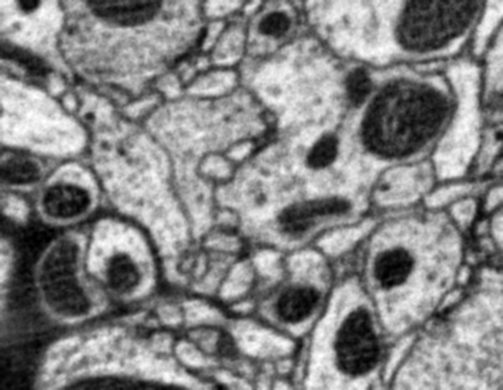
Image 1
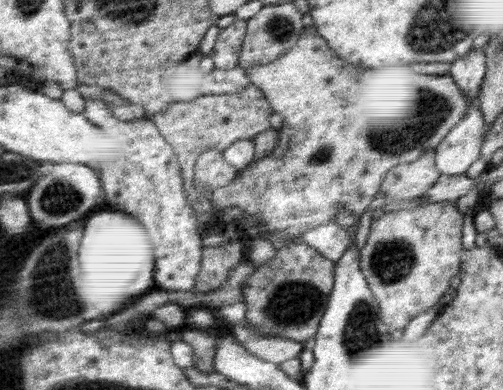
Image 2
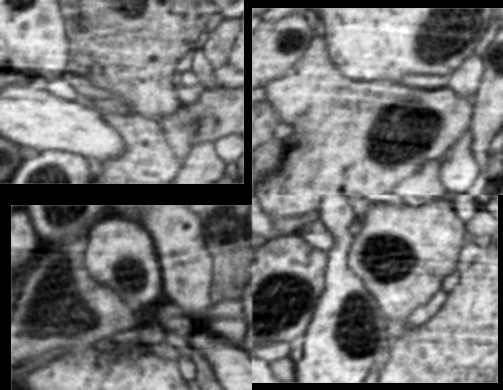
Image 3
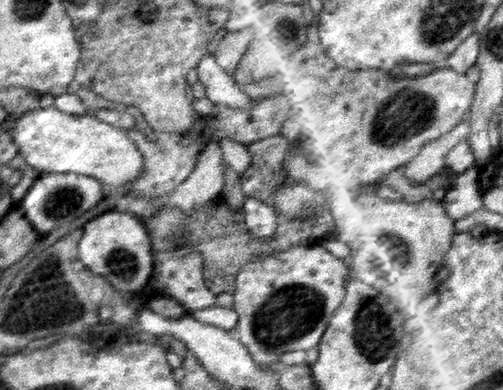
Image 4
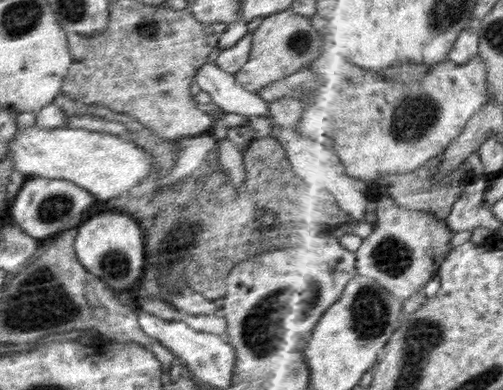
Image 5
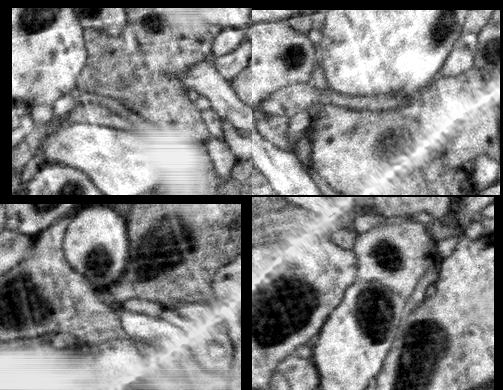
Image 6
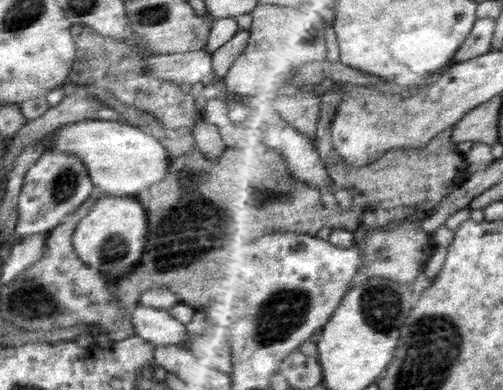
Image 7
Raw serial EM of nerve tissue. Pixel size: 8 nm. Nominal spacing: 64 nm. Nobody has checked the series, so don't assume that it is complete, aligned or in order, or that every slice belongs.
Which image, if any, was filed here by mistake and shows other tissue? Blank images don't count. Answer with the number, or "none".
none

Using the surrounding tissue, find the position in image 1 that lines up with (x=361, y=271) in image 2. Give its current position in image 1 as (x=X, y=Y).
(x=361, y=274)

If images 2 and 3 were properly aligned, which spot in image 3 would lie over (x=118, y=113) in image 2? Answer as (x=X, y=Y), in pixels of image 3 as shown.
(x=111, y=105)

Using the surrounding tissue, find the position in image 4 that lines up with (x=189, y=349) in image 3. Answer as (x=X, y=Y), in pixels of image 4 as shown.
(x=180, y=337)

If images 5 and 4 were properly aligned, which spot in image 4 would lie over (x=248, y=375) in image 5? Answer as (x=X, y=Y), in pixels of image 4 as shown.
(x=259, y=372)

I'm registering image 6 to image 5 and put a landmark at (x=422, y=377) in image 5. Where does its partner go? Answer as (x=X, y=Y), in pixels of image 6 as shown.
(x=424, y=384)

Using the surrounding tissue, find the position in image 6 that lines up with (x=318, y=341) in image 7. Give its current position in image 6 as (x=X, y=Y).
(x=316, y=342)

